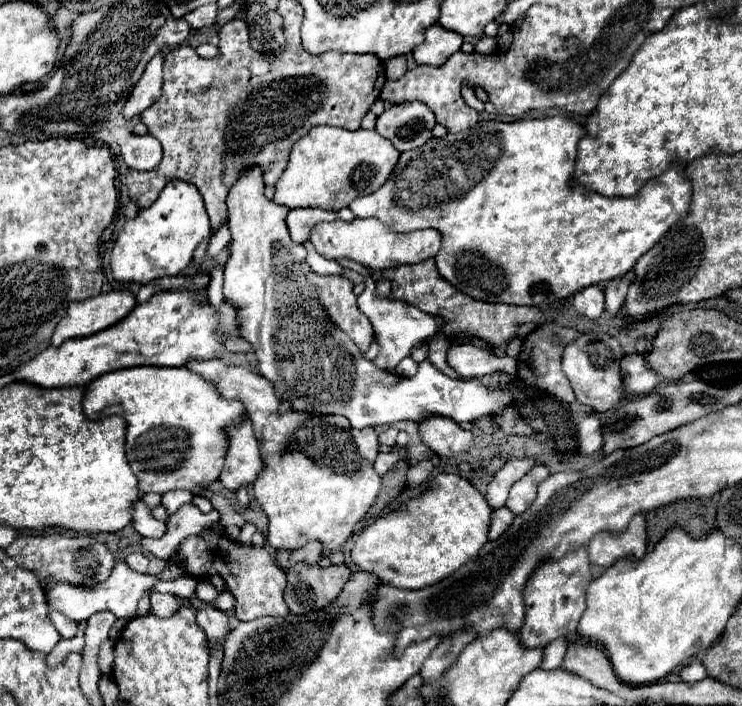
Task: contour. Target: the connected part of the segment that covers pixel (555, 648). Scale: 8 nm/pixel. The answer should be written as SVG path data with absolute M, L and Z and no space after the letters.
M555 639L553 643L547 645L545 657L543 657L543 665L539 665L539 667L545 669L545 671L551 671L551 669L561 667L561 661L563 661L565 651L567 651L567 641L565 639Z

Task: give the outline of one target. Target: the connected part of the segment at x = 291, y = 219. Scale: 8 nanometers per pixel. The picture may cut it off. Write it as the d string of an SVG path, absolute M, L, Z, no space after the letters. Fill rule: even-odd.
M291 209L285 217L285 223L291 233L291 239L295 243L305 243L309 239L311 229L317 223L335 221L335 219L337 219L337 213L323 211L323 209Z

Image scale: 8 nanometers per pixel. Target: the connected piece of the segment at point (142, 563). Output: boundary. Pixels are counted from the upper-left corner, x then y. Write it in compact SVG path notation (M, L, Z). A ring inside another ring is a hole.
M131 553L125 561L127 561L127 565L129 565L133 571L141 571L141 573L145 573L147 567L149 567L149 559L147 559L147 555L143 555L143 553Z

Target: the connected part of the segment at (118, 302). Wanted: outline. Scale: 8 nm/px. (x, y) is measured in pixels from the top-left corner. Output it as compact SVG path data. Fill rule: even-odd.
M109 291L87 301L75 301L69 305L65 317L53 331L51 343L57 347L67 339L81 339L95 335L131 313L135 307L135 297L131 291Z

